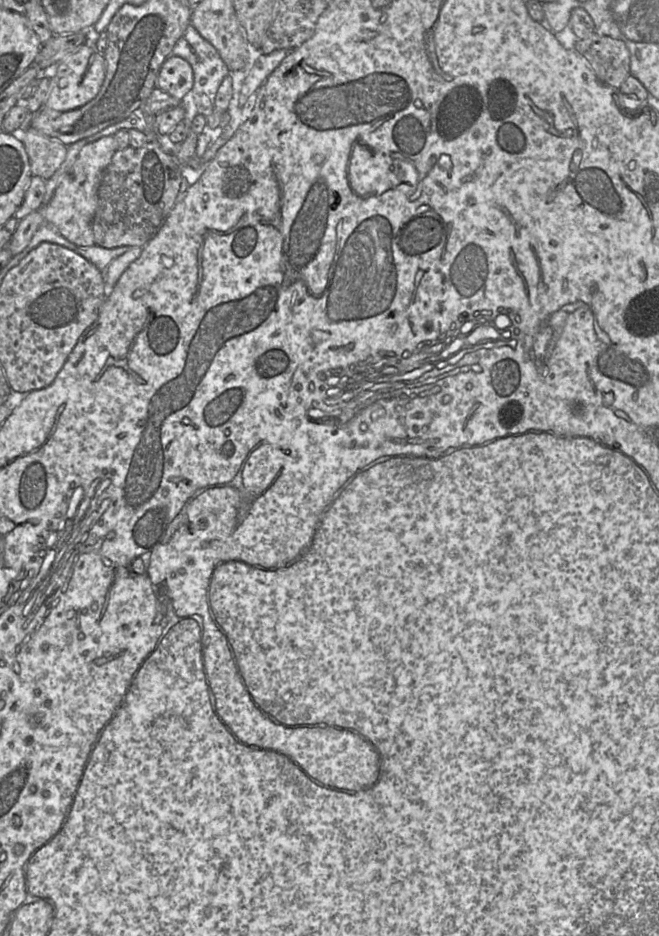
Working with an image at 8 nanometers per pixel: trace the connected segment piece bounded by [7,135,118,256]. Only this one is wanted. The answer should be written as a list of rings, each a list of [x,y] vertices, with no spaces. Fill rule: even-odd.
[[[113,135],[102,137],[84,146],[72,167],[61,179],[50,202],[47,205],[42,205],[38,210],[19,221],[7,247],[11,254],[15,256],[24,250],[34,233],[43,224],[54,227],[65,239],[77,246],[93,246],[94,233],[92,223],[98,207],[99,186],[102,175],[117,150],[118,144]]]

